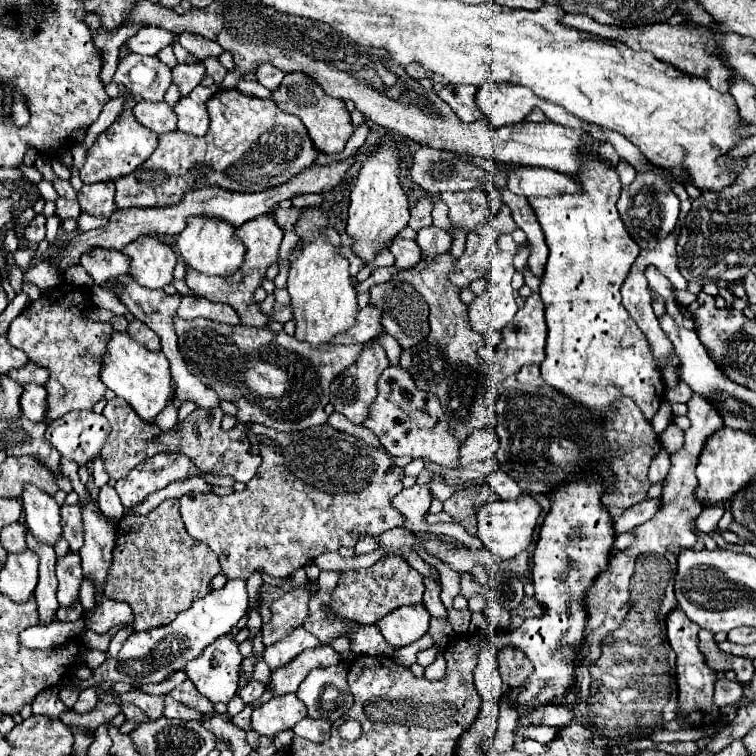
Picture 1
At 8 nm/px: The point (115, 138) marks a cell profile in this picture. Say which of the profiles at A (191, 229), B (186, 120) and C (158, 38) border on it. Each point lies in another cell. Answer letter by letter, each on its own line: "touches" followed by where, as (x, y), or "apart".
A: apart
B: apart
C: apart

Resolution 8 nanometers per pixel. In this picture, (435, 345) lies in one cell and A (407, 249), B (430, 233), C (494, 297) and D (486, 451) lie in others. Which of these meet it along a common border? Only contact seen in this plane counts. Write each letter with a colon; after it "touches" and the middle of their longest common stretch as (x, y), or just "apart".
A: touches (417, 262)
B: touches (435, 254)
C: touches (469, 322)
D: touches (474, 431)

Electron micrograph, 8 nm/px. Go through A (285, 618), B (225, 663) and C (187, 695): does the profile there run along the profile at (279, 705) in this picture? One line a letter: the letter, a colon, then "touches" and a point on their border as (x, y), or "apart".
A: apart
B: apart
C: apart

